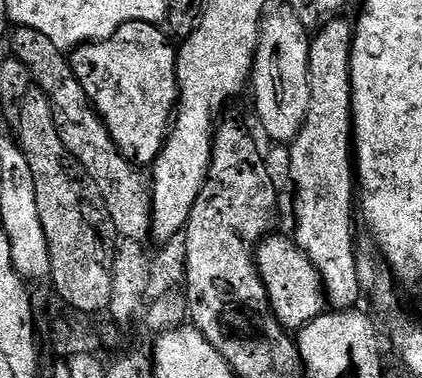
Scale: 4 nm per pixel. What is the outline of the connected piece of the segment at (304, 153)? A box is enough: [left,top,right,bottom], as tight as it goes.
[288,18,364,312]

